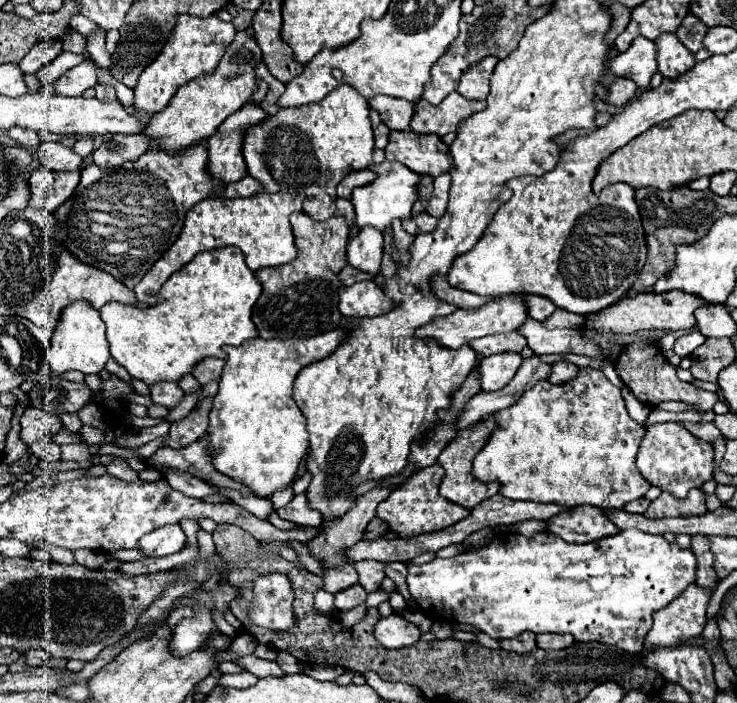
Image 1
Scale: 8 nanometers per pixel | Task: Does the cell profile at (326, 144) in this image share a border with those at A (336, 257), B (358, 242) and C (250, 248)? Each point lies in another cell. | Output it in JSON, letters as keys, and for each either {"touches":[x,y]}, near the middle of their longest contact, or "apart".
{"A":{"touches":[319,220]},"B":"apart","C":{"touches":[286,192]}}

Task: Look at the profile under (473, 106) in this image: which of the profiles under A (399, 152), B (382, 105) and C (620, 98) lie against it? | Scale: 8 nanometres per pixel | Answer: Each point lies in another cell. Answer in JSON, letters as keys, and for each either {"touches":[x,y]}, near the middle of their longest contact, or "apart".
{"A":{"touches":[426,133]},"B":{"touches":[411,116]},"C":"apart"}

